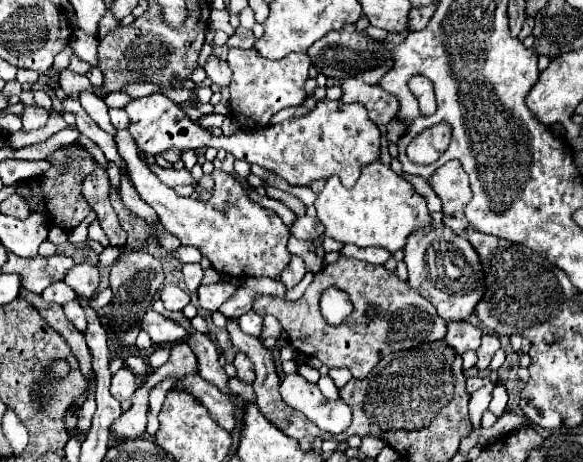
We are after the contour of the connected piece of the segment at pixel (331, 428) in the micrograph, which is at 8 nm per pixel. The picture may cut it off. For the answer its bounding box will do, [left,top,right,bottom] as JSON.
[279,374,351,436]

